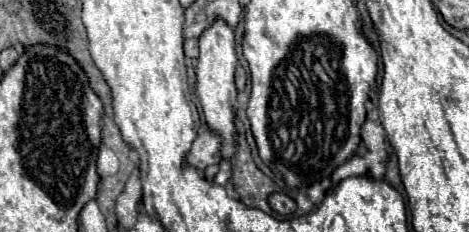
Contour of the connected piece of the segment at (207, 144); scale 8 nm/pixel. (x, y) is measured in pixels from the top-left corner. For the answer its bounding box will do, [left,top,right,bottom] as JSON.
[185,132,219,172]

